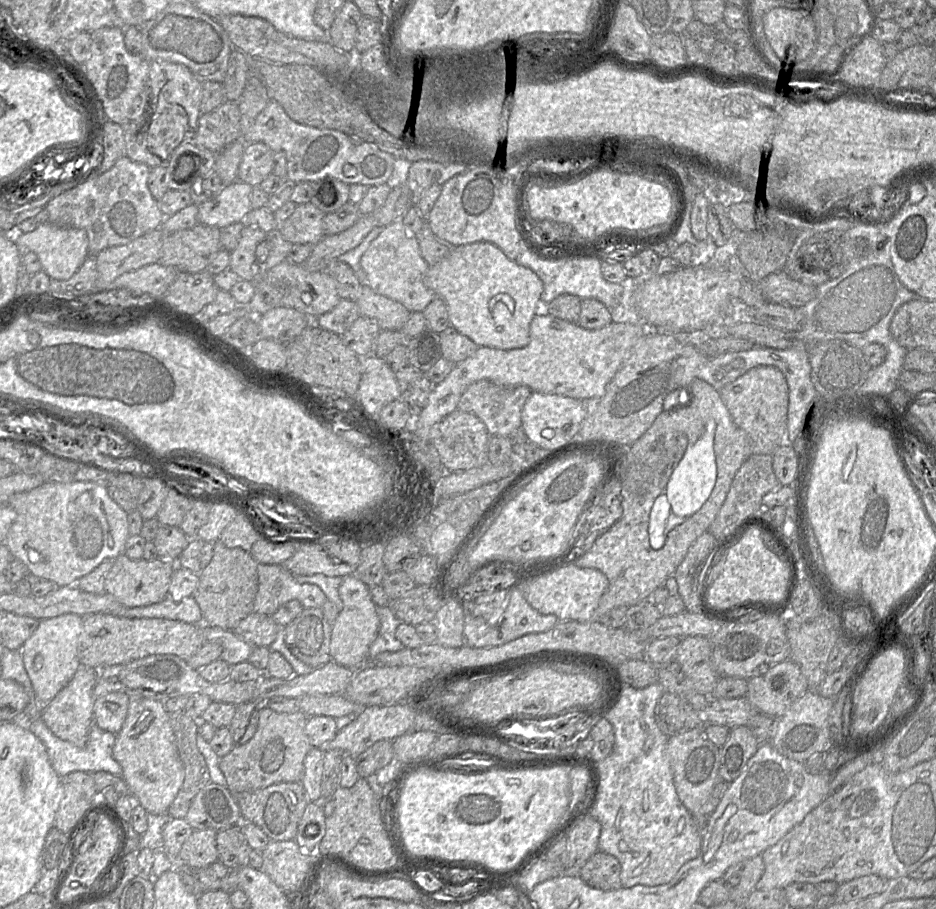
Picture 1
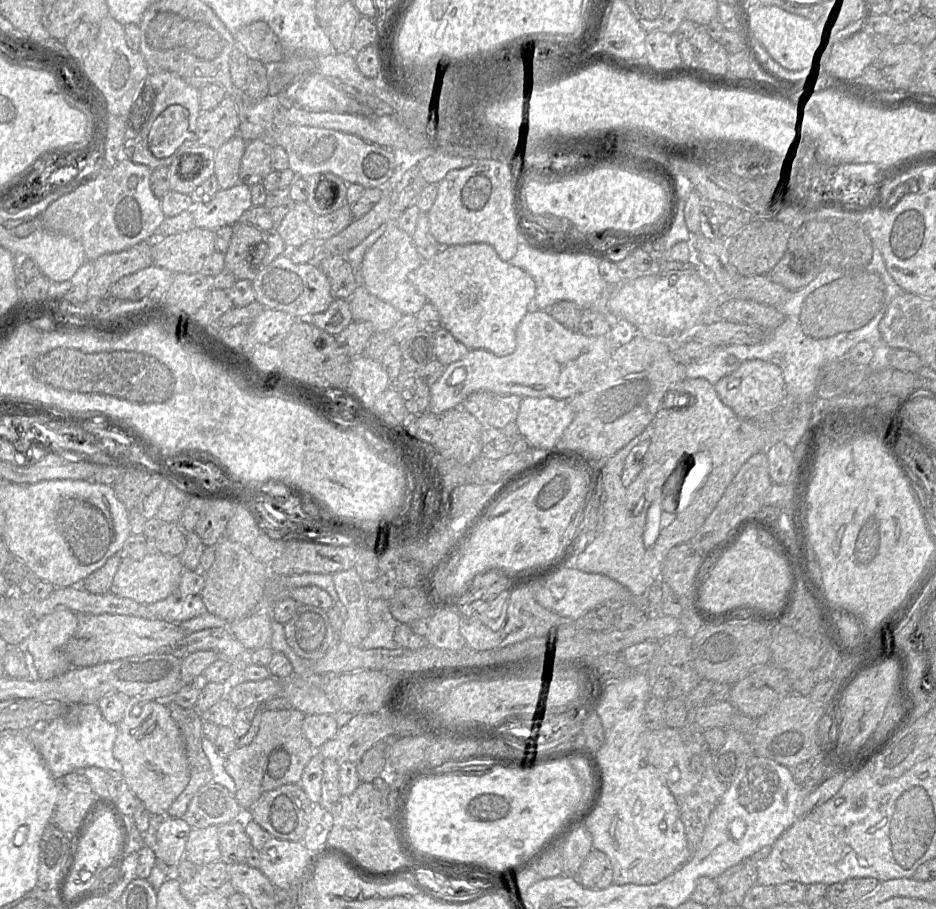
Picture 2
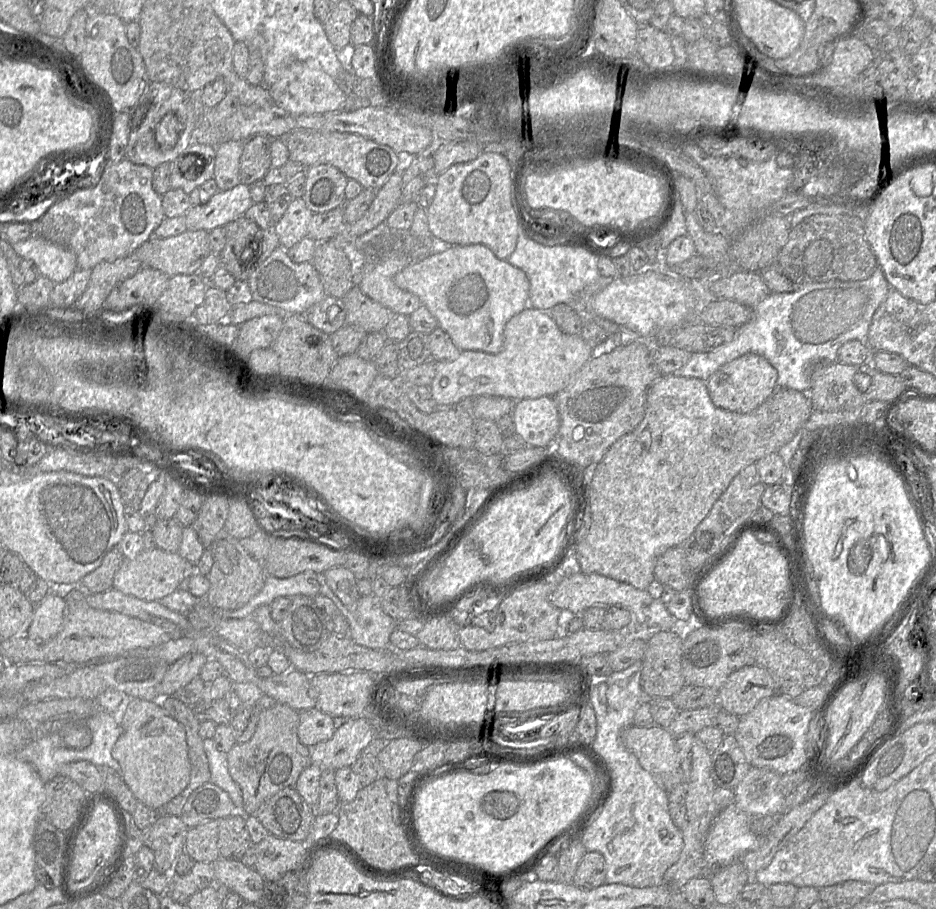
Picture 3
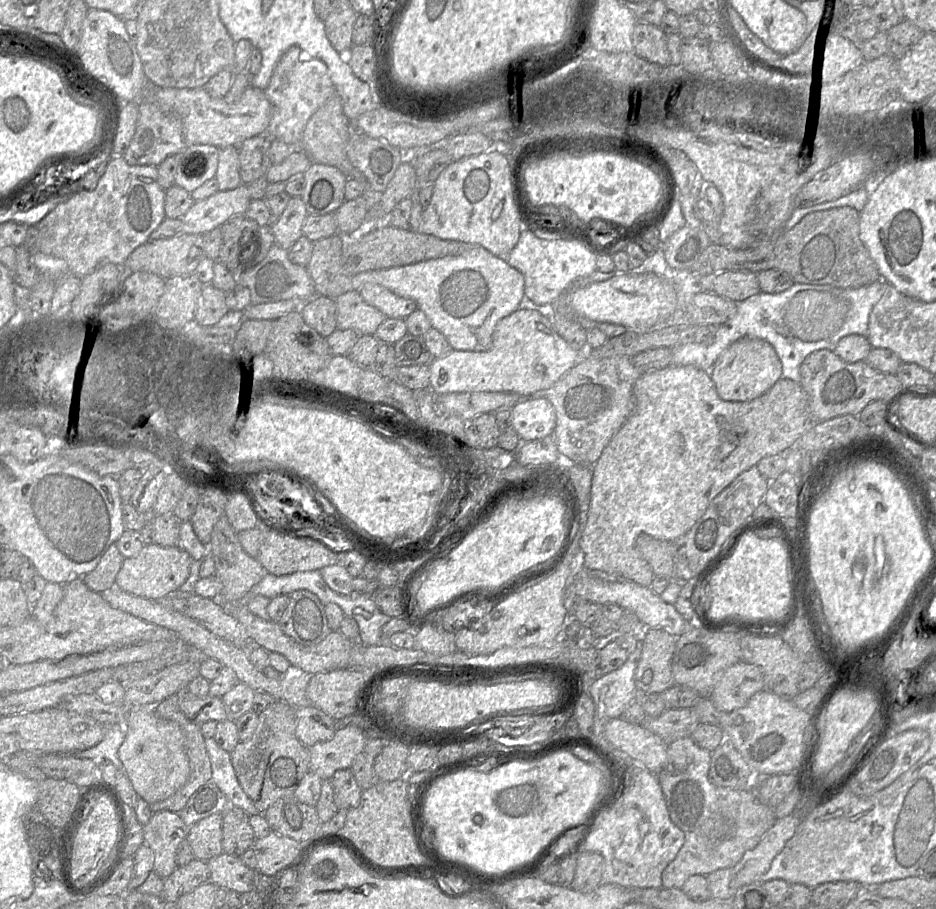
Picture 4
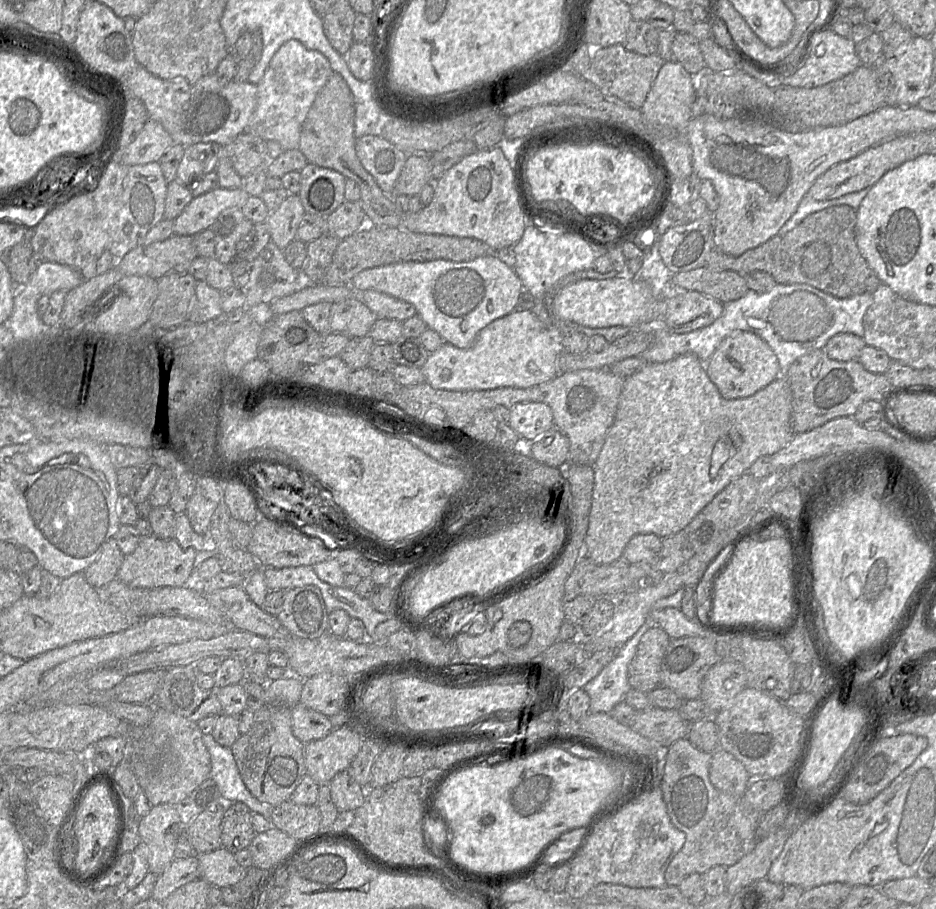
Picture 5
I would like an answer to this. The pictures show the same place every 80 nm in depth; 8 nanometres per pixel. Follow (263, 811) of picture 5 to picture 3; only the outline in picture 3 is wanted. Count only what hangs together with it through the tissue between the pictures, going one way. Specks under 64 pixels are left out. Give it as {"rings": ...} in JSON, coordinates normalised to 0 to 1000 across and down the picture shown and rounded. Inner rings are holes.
{"rings":[[[217,813],[217,820],[223,838],[224,860],[243,871],[252,887],[253,893],[259,893],[260,877],[257,868],[245,850],[243,829],[231,823],[228,813]]]}

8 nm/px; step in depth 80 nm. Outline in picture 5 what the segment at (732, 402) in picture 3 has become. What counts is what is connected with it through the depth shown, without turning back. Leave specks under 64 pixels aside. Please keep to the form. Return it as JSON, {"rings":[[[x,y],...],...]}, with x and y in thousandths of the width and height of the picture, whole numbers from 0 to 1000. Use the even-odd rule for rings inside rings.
{"rings":[[[798,364],[782,365],[752,399],[759,418],[775,439],[803,436],[833,414],[832,397],[827,386],[810,369]]]}

